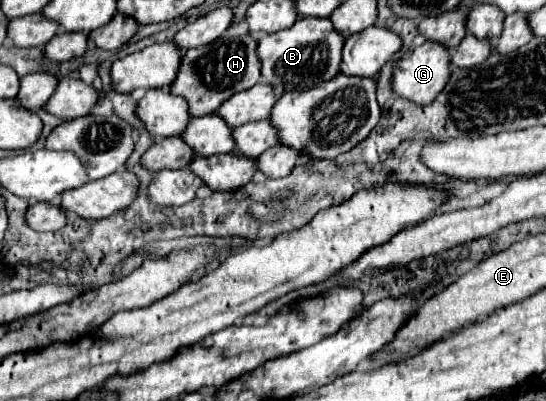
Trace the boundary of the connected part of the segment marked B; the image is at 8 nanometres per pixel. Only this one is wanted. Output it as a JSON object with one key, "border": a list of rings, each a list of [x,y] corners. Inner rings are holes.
{"border":[[[299,17],[293,27],[259,39],[257,55],[263,65],[261,75],[269,85],[273,85],[273,89],[277,89],[277,93],[309,89],[321,81],[333,79],[339,73],[343,45],[343,33],[339,33],[329,19]]]}

